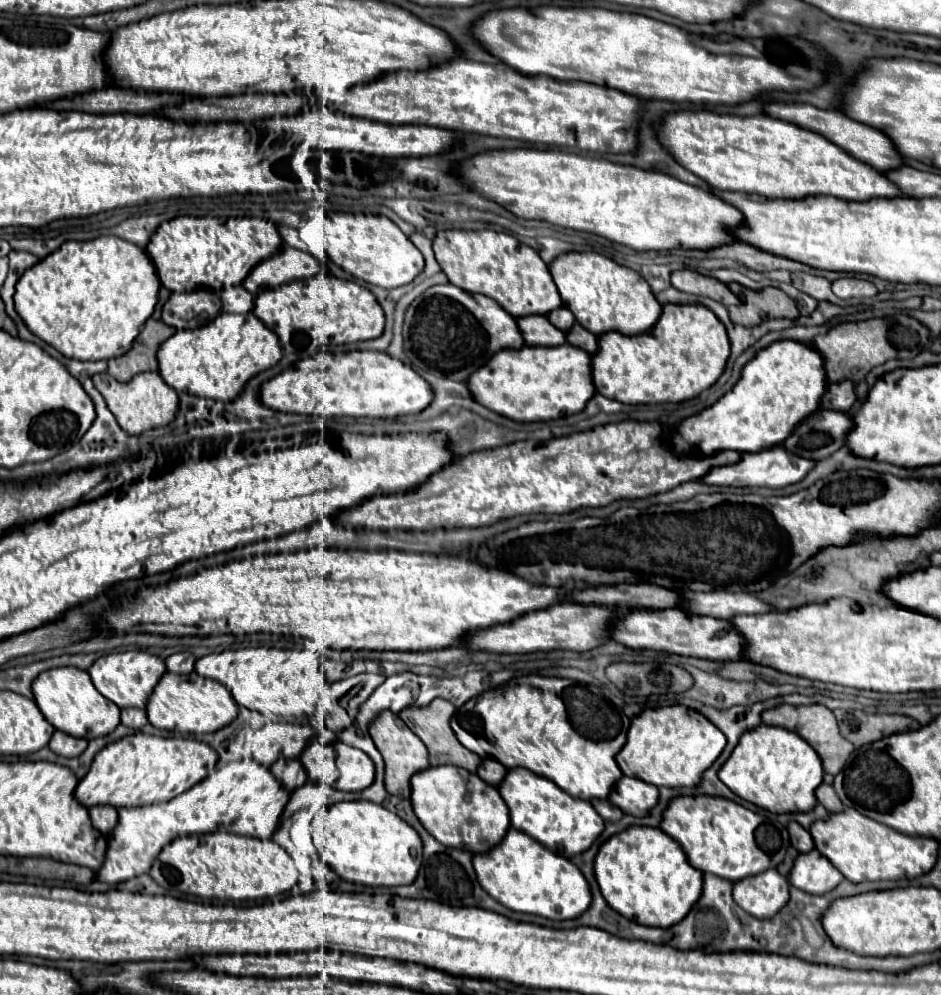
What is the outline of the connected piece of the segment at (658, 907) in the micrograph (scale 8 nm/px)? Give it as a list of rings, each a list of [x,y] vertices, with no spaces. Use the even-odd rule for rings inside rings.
[[[628,827],[604,841],[594,859],[594,877],[614,911],[650,927],[672,927],[688,915],[702,893],[702,873],[688,863],[682,847],[658,827]]]

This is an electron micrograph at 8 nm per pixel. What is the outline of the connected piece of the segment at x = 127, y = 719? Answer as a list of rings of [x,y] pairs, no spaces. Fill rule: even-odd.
[[[122,709],[120,713],[120,721],[122,725],[130,727],[130,729],[142,729],[146,723],[148,723],[148,715],[144,713],[144,709]]]

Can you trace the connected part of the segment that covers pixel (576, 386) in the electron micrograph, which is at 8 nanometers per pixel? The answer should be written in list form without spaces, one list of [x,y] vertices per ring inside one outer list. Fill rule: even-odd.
[[[570,343],[558,347],[528,347],[502,349],[488,363],[478,367],[468,379],[468,389],[480,405],[508,419],[530,423],[566,417],[580,413],[586,401],[594,395],[590,373],[590,355]]]

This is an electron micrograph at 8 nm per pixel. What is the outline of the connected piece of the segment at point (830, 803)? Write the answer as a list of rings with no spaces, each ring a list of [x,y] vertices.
[[[822,783],[822,785],[818,787],[818,791],[816,791],[816,799],[818,799],[818,803],[822,803],[830,813],[836,813],[836,811],[842,811],[842,809],[844,809],[844,805],[842,805],[842,801],[838,799],[838,795],[834,793],[832,785]]]

